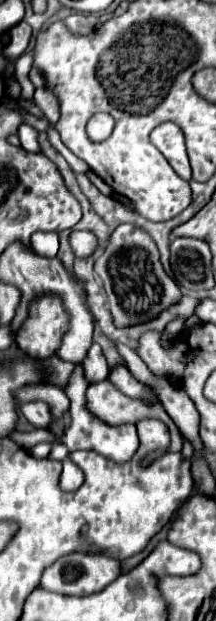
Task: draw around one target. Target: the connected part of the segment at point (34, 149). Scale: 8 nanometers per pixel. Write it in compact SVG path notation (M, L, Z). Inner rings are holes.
M28 124L20 125L17 133L21 146L30 153L38 153L40 145L38 142L38 131Z

